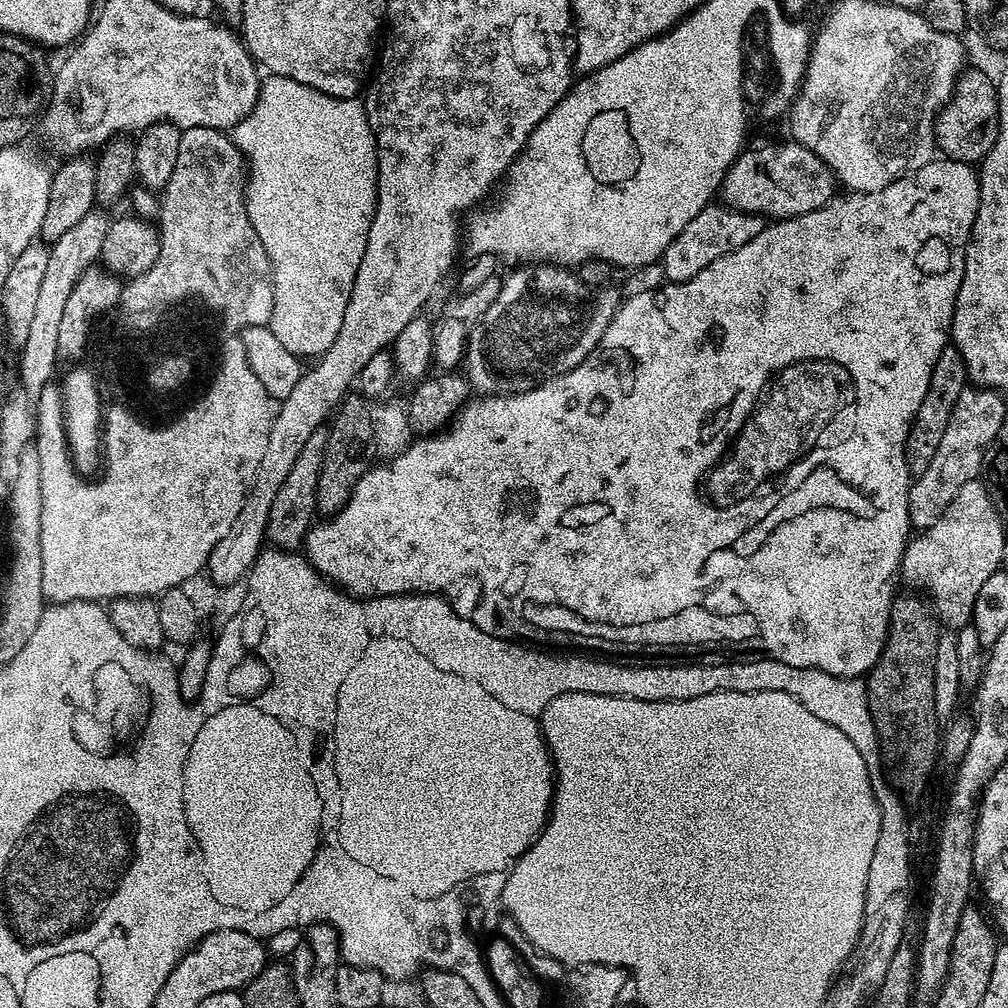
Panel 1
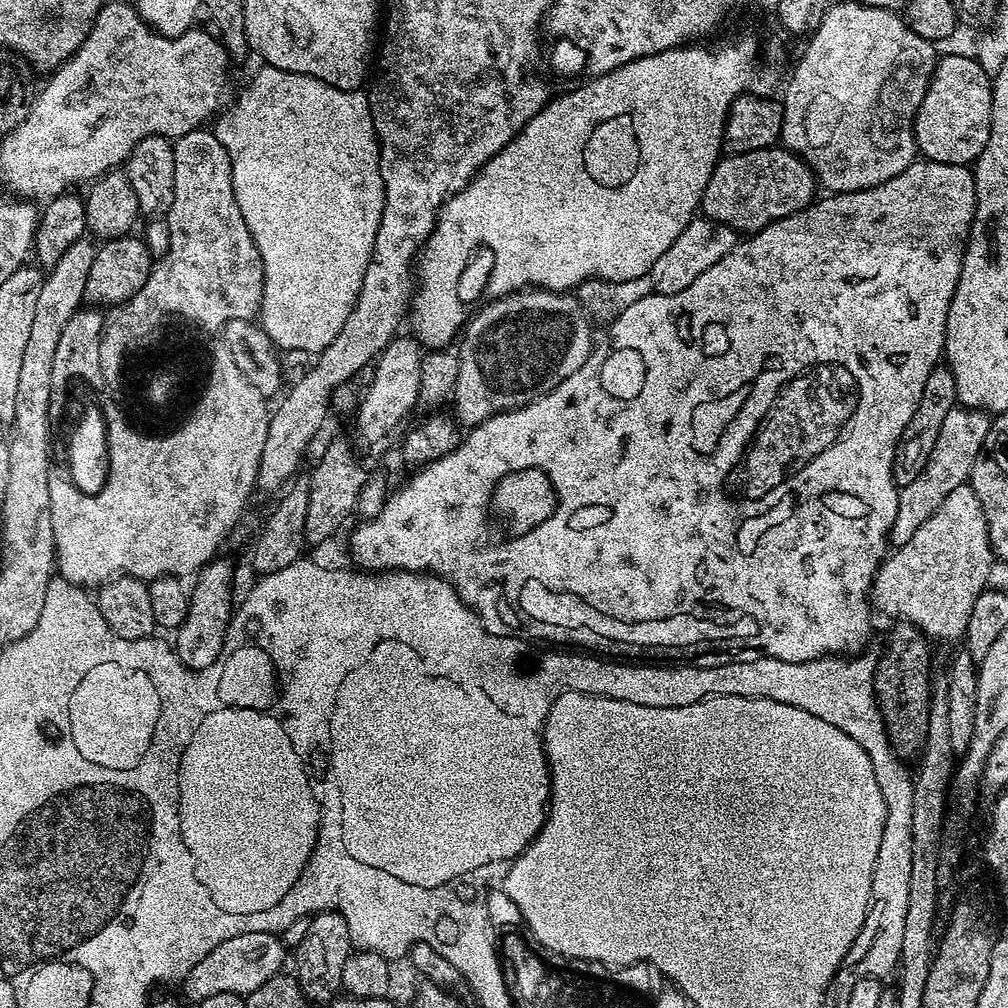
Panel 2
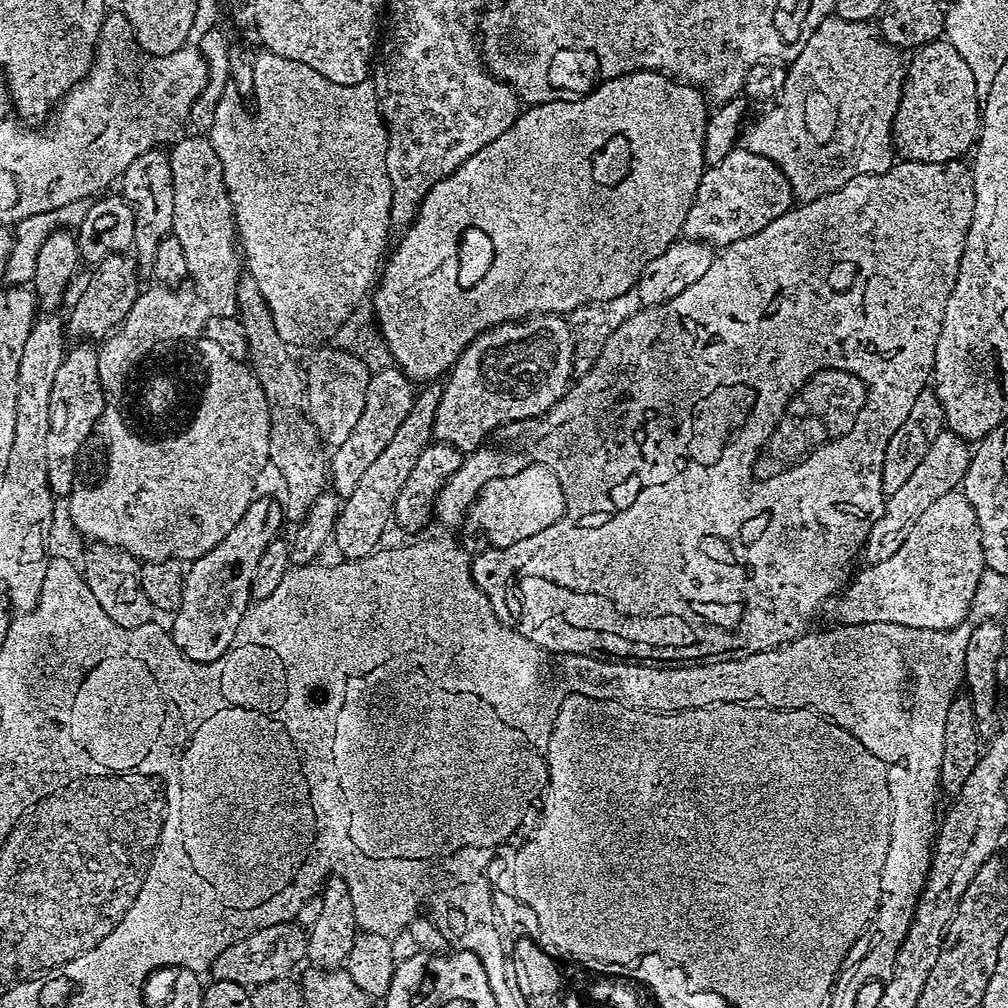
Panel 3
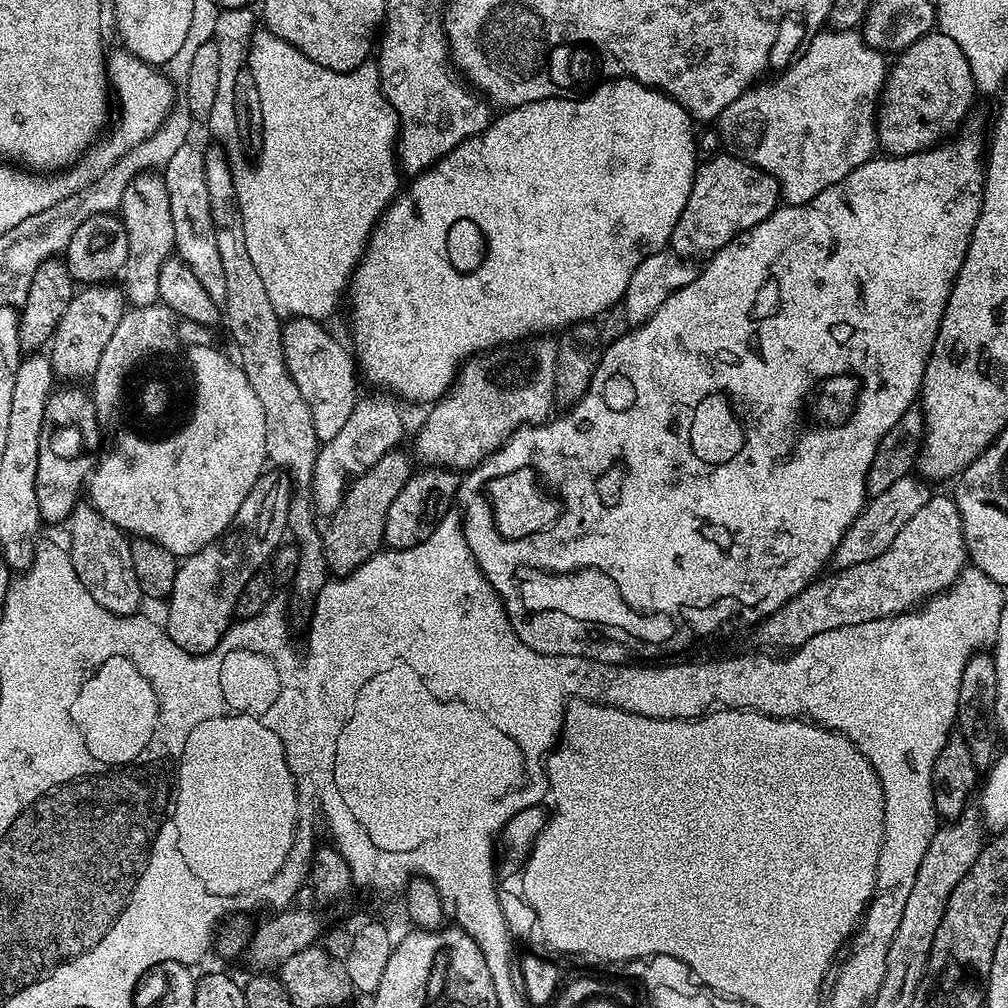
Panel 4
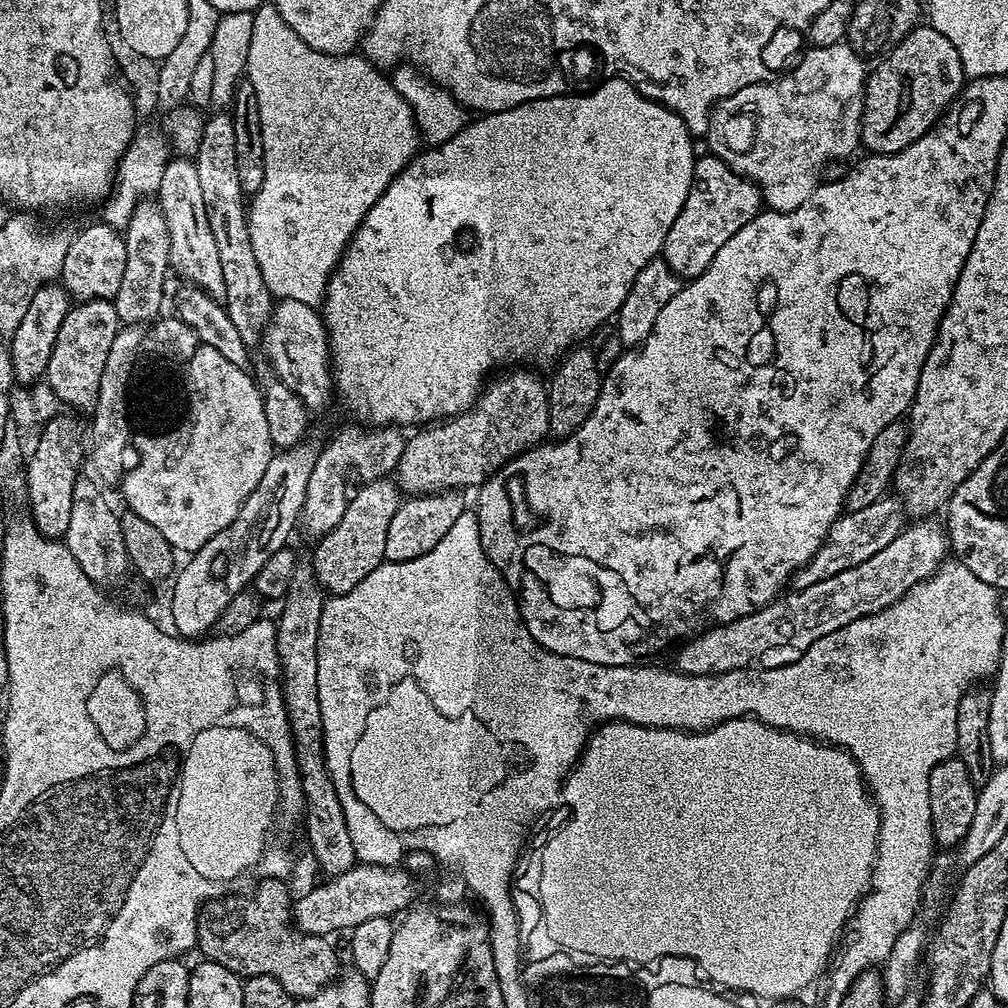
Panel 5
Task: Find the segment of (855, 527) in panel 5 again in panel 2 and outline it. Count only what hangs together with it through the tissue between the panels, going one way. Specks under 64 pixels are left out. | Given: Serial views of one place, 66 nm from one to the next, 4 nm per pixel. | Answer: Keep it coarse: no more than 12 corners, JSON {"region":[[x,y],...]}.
{"region":[[957,406],[924,469],[900,488],[891,539],[910,534],[969,483],[992,428]]}

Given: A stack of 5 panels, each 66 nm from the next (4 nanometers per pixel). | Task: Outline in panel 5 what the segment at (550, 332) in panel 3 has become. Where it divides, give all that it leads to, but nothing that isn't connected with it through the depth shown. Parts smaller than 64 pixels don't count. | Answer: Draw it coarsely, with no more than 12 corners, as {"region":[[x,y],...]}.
{"region":[[524,366],[471,408],[413,431],[408,496],[475,489],[549,435],[548,390]]}

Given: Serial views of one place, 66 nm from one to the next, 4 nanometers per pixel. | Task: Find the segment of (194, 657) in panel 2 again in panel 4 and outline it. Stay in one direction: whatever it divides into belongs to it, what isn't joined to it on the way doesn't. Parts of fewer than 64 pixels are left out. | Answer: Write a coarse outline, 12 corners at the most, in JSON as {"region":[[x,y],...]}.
{"region":[[260,477],[228,529],[183,557],[168,636],[220,645],[246,582],[285,539],[294,488]]}

